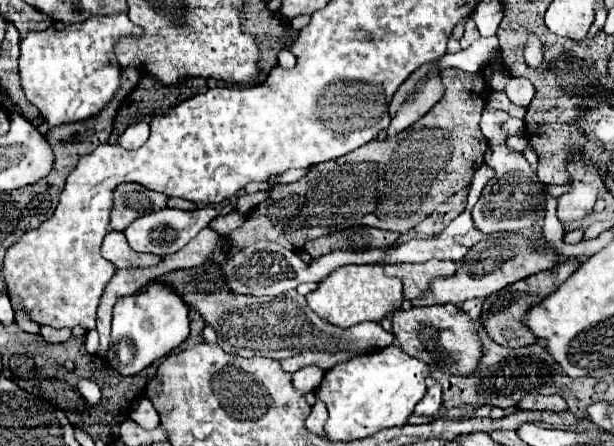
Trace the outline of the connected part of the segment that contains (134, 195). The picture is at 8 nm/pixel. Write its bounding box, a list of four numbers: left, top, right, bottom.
[110,183,168,231]

